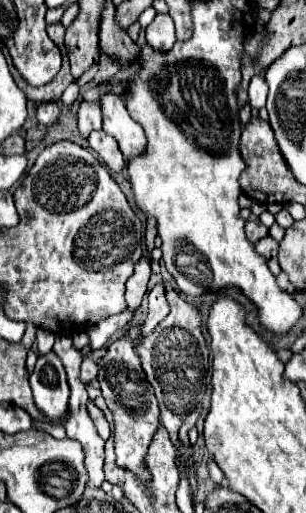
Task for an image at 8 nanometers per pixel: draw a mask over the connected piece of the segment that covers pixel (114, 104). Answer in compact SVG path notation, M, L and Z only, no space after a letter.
M105 93L99 97L99 103L103 111L103 131L117 139L125 159L143 151L147 143L145 131L137 121L129 117L123 97L115 93Z

